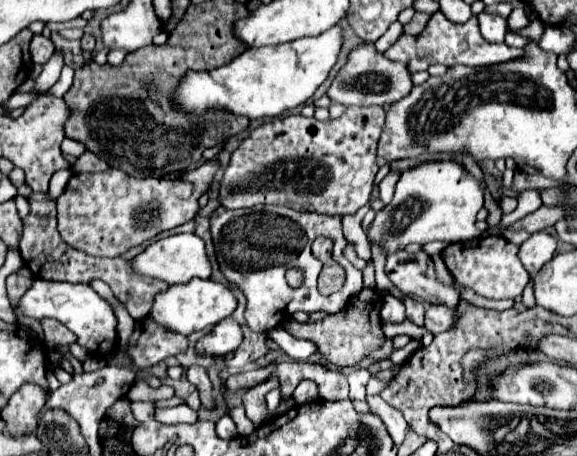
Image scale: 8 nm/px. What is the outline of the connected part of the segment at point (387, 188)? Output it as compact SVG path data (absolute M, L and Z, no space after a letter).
M391 170L383 180L381 180L381 184L379 184L379 190L381 190L381 200L383 200L383 204L389 204L391 202L391 198L393 198L393 190L395 190L395 184L397 184L397 180L399 180L399 172L397 170Z

